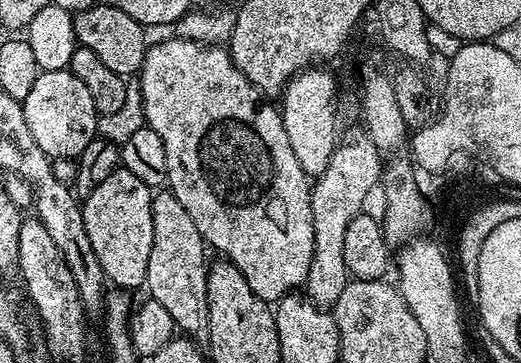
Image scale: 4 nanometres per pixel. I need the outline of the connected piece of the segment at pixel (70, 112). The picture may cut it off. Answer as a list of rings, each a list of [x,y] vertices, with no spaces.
[[[71,70],[62,71],[40,71],[37,80],[30,88],[30,93],[22,101],[25,111],[25,121],[30,127],[30,135],[38,141],[39,148],[50,160],[54,159],[76,159],[90,145],[92,139],[97,138],[96,120],[98,118],[94,109],[94,100],[78,77],[74,77]]]

